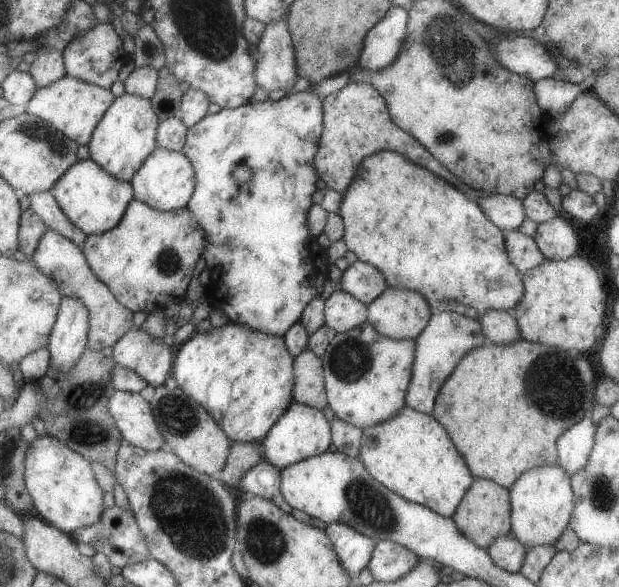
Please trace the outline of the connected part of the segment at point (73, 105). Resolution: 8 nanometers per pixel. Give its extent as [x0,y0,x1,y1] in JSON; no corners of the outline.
[26,75,115,146]

